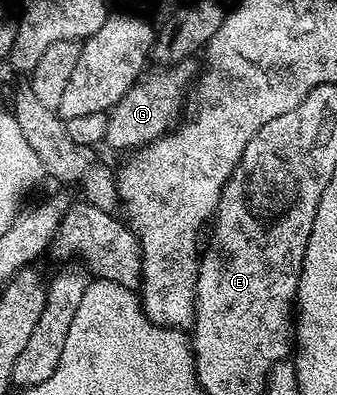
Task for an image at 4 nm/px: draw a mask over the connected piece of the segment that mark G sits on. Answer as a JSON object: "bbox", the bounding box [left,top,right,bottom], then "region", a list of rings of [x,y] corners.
{"bbox":[105,67,182,151],"region":[[[170,67],[159,72],[162,74],[155,85],[149,75],[143,76],[115,103],[105,120],[106,137],[116,148],[122,149],[127,145],[130,151],[137,150],[161,137],[179,120],[178,112],[182,109],[182,71],[181,68]]]}

